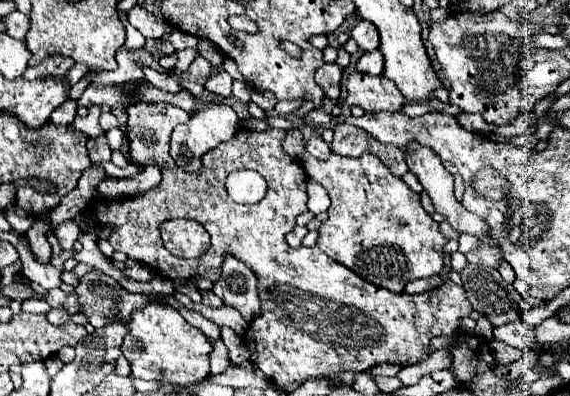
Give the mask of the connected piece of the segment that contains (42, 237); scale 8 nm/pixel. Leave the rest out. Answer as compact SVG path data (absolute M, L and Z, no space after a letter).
M38 220L38 222L30 228L30 232L28 232L28 242L30 242L32 254L36 256L36 260L38 260L40 264L50 262L50 256L52 256L52 252L50 252L52 248L50 248L50 244L48 244L48 240L46 240L46 232L48 232L48 230L50 230L50 224Z

